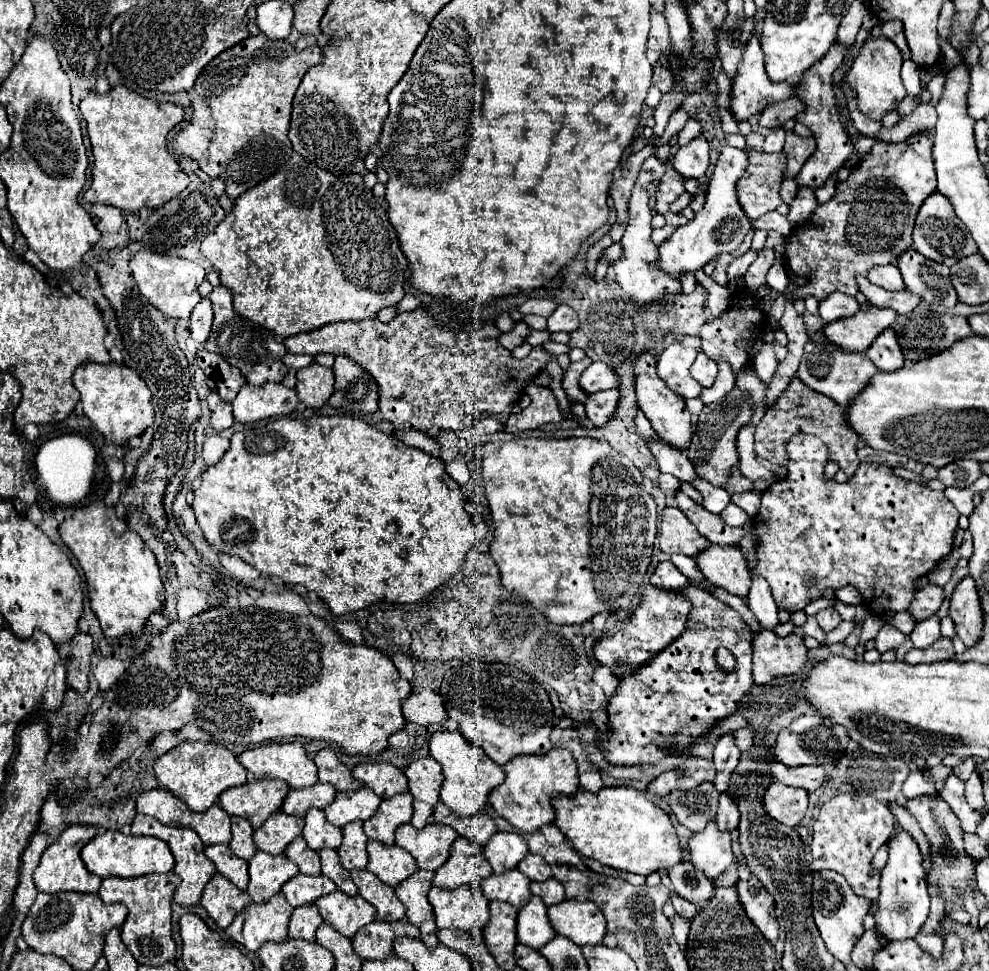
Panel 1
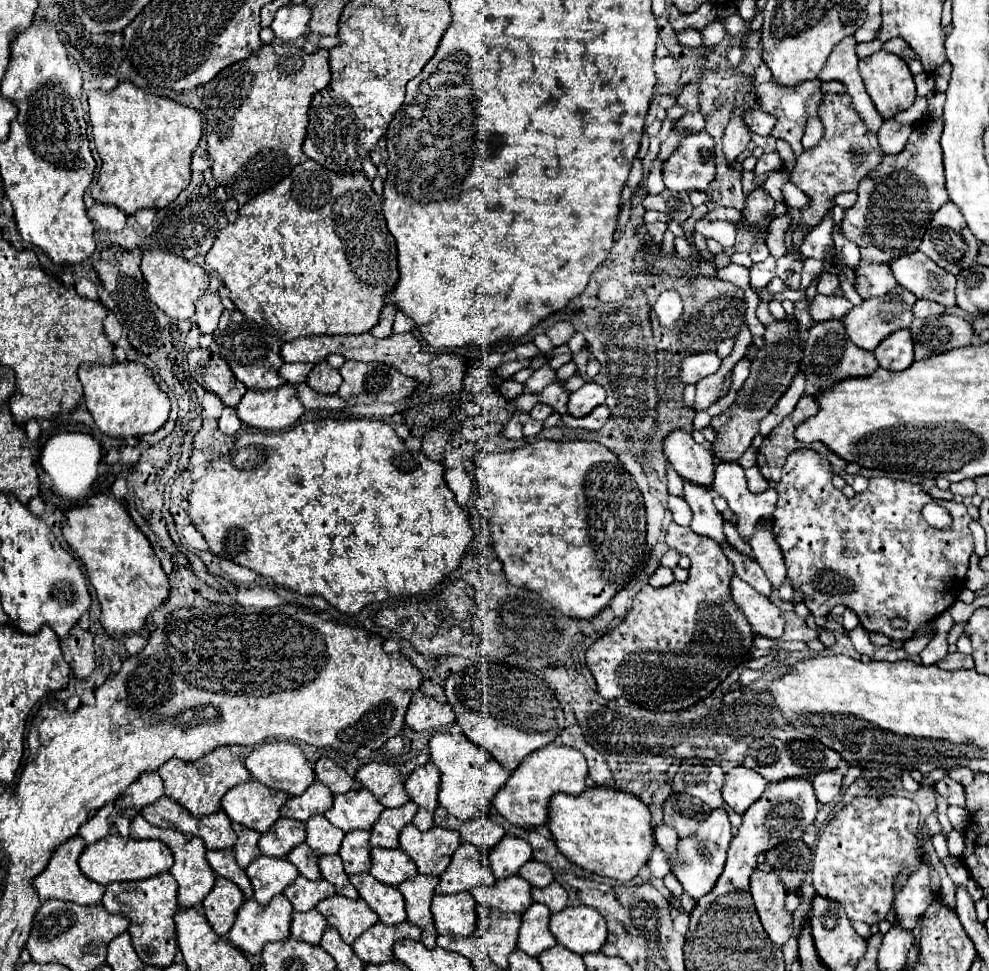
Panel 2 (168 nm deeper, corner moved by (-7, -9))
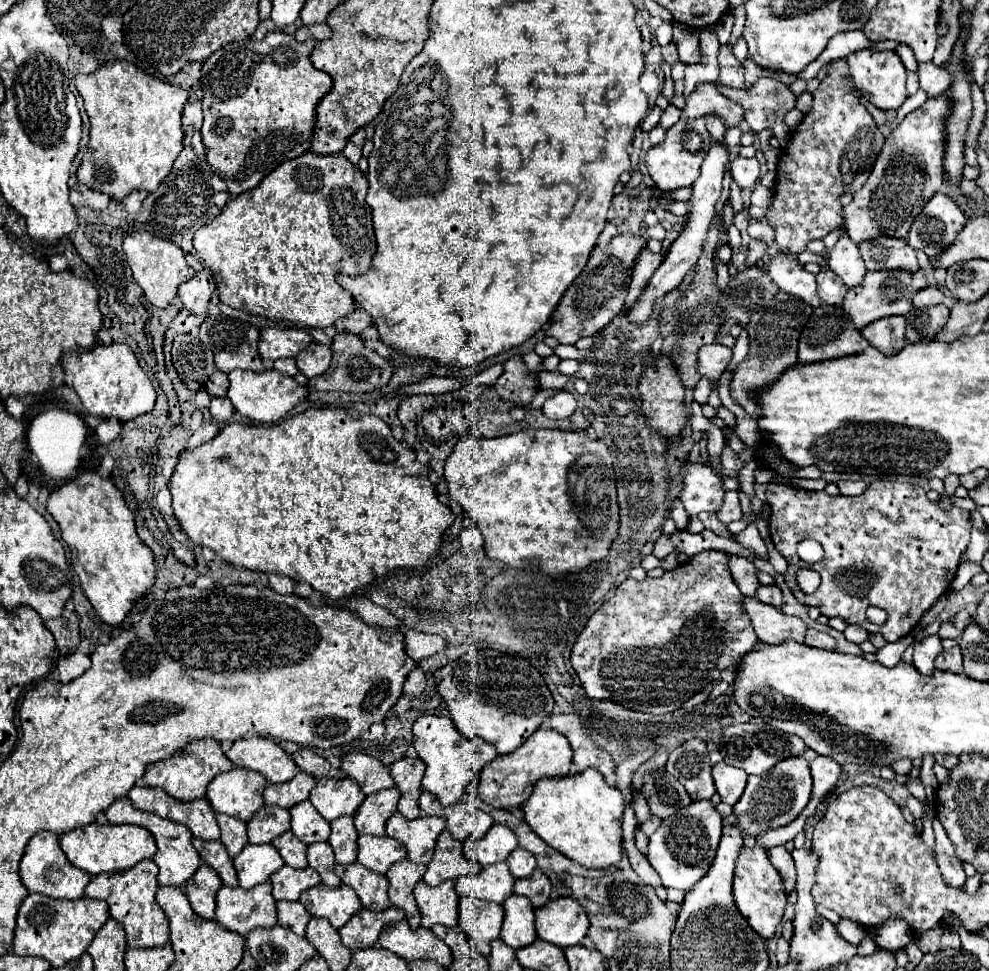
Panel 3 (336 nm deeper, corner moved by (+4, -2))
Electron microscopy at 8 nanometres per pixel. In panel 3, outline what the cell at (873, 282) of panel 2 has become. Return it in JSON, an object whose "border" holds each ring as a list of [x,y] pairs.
{"border":[[[842,235],[830,251],[830,269],[844,281],[848,289],[860,285],[862,277],[866,275],[866,267],[860,259],[858,245],[848,235]]]}

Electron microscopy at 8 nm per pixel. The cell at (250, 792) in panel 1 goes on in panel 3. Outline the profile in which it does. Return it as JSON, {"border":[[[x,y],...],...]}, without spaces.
{"border":[[[234,767],[214,777],[214,781],[208,785],[206,799],[216,813],[248,821],[264,805],[264,787],[266,779],[260,773]]]}

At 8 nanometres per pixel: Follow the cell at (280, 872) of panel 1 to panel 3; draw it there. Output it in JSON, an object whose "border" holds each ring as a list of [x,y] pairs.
{"border":[[[248,843],[234,857],[234,869],[238,873],[238,881],[242,889],[252,889],[254,885],[264,883],[282,865],[284,859],[270,843],[262,843],[262,845]]]}

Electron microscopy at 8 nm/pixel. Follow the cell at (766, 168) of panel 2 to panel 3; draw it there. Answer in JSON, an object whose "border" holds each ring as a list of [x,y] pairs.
{"border":[[[736,157],[730,161],[730,169],[732,169],[732,177],[734,181],[744,189],[744,187],[754,187],[760,179],[760,163],[756,157],[752,159],[744,159],[744,157]]]}

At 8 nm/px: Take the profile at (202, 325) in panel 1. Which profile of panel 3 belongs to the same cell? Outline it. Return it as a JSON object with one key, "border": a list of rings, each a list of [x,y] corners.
{"border":[[[202,269],[178,287],[178,295],[180,295],[186,309],[190,309],[192,313],[202,317],[208,309],[214,289],[216,289],[216,285],[214,285],[212,273],[208,269]]]}

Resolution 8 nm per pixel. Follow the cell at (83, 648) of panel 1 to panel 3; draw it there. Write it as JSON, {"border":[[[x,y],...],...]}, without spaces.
{"border":[[[64,609],[60,617],[46,621],[46,627],[56,637],[56,647],[62,655],[70,655],[78,649],[80,635],[78,635],[78,615],[74,611]]]}

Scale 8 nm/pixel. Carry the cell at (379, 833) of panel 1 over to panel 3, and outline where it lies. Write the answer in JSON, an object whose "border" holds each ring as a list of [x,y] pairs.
{"border":[[[396,787],[368,795],[354,815],[358,835],[384,835],[386,821],[396,813],[400,793]]]}

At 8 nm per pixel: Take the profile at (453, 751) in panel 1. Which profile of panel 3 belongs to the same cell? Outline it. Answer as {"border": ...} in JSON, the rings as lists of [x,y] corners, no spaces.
{"border":[[[420,715],[414,721],[414,747],[418,757],[424,761],[426,771],[422,787],[438,797],[442,805],[452,805],[462,799],[466,785],[480,775],[486,763],[490,763],[498,753],[482,737],[464,737],[452,723],[450,717],[442,715]]]}

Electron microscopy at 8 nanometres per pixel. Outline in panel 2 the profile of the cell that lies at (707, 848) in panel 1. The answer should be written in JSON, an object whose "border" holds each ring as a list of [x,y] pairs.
{"border":[[[715,808],[711,812],[711,816],[705,822],[701,822],[701,826],[697,828],[697,832],[693,836],[679,840],[679,846],[677,846],[679,866],[675,866],[675,876],[681,882],[683,890],[689,896],[693,896],[695,900],[699,900],[707,892],[711,892],[717,878],[721,876],[725,860],[727,860],[727,850],[729,850],[731,838],[733,838],[733,834],[731,834],[731,822],[729,822],[727,812],[723,808]]]}

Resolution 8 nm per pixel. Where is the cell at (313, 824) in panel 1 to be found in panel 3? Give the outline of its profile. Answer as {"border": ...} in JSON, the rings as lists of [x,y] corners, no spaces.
{"border":[[[302,801],[290,807],[292,815],[292,833],[306,845],[316,841],[328,841],[330,823],[316,811],[310,801]]]}

